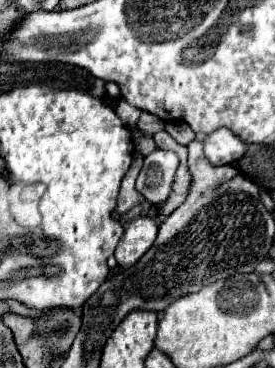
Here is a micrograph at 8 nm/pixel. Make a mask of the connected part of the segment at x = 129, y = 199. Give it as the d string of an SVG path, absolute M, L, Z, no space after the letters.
M135 153L135 159L133 159L133 163L131 163L131 169L127 171L127 177L125 177L123 183L121 183L119 201L117 201L117 207L115 207L115 211L117 211L119 215L127 213L133 205L145 201L145 199L135 191L135 179L137 179L141 167L143 167L143 155L141 155L141 153Z

